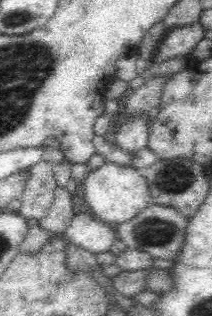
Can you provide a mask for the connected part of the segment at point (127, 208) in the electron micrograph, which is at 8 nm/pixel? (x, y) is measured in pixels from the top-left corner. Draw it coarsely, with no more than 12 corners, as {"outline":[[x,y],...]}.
{"outline":[[105,162],[80,182],[93,216],[115,226],[153,203],[144,174]]}

